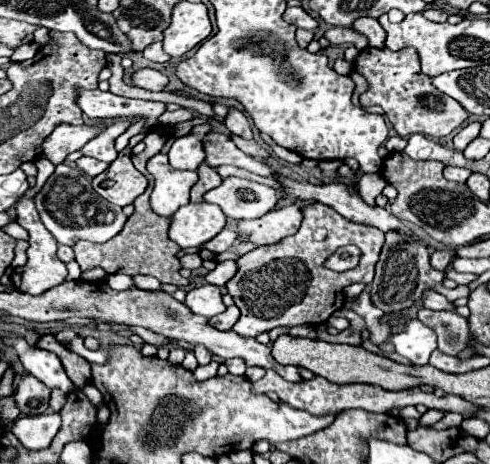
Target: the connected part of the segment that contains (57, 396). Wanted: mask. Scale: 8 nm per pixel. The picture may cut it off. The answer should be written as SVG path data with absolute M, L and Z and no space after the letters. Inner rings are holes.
M55 388L51 390L51 398L49 405L54 412L59 412L66 402L67 394L62 390Z

